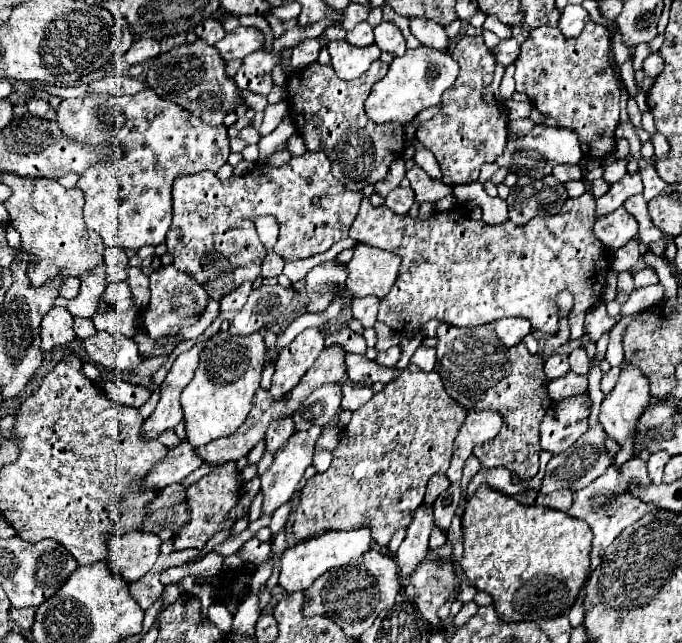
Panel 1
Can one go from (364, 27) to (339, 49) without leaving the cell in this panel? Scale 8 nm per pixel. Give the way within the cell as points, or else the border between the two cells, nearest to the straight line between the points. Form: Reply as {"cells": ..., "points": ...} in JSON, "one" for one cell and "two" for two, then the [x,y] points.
{"cells":"two","points":[[346,39],[352,46],[357,47],[371,46],[375,43]]}

